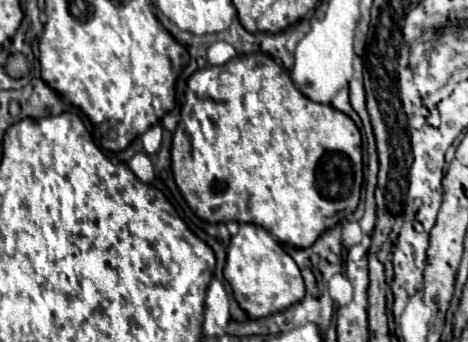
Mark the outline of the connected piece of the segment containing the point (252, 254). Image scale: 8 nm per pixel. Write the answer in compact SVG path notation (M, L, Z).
M240 224L238 234L232 236L226 254L224 278L232 286L236 302L250 318L266 318L284 312L304 298L304 280L296 262L270 236L270 232L254 224Z

